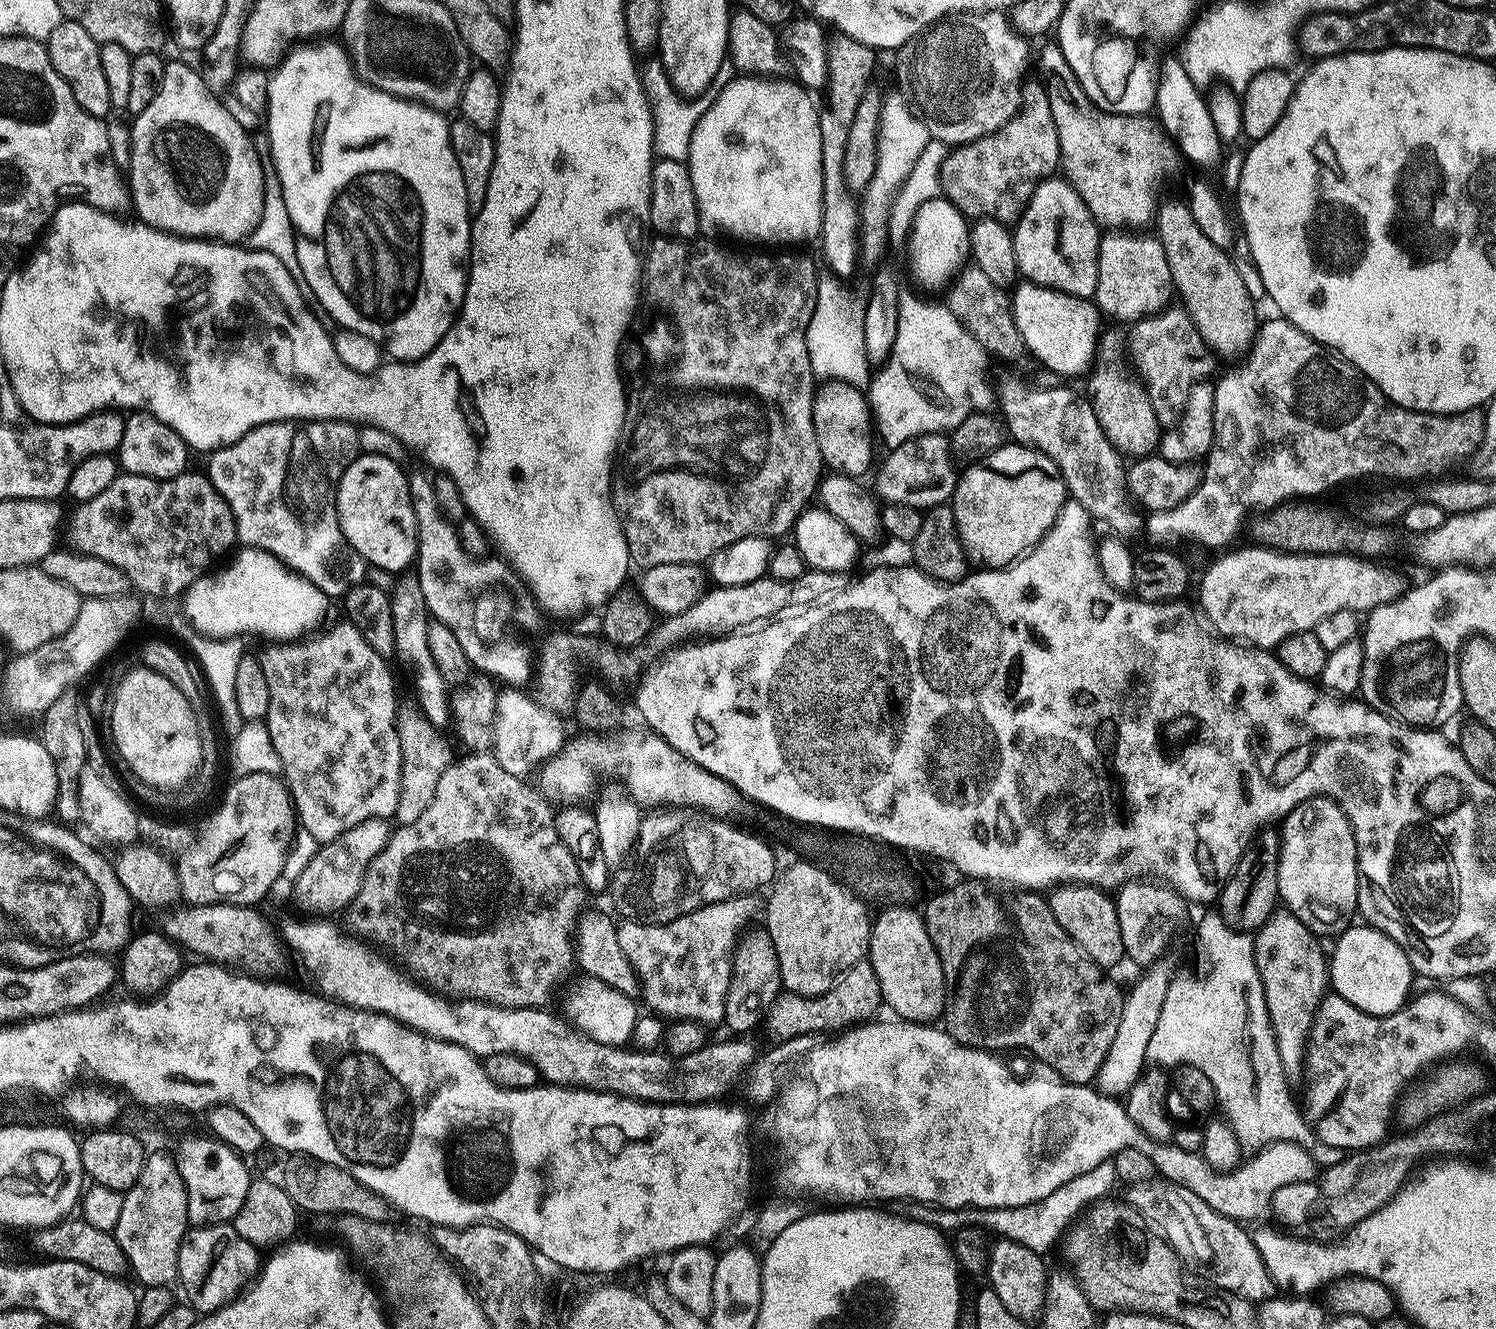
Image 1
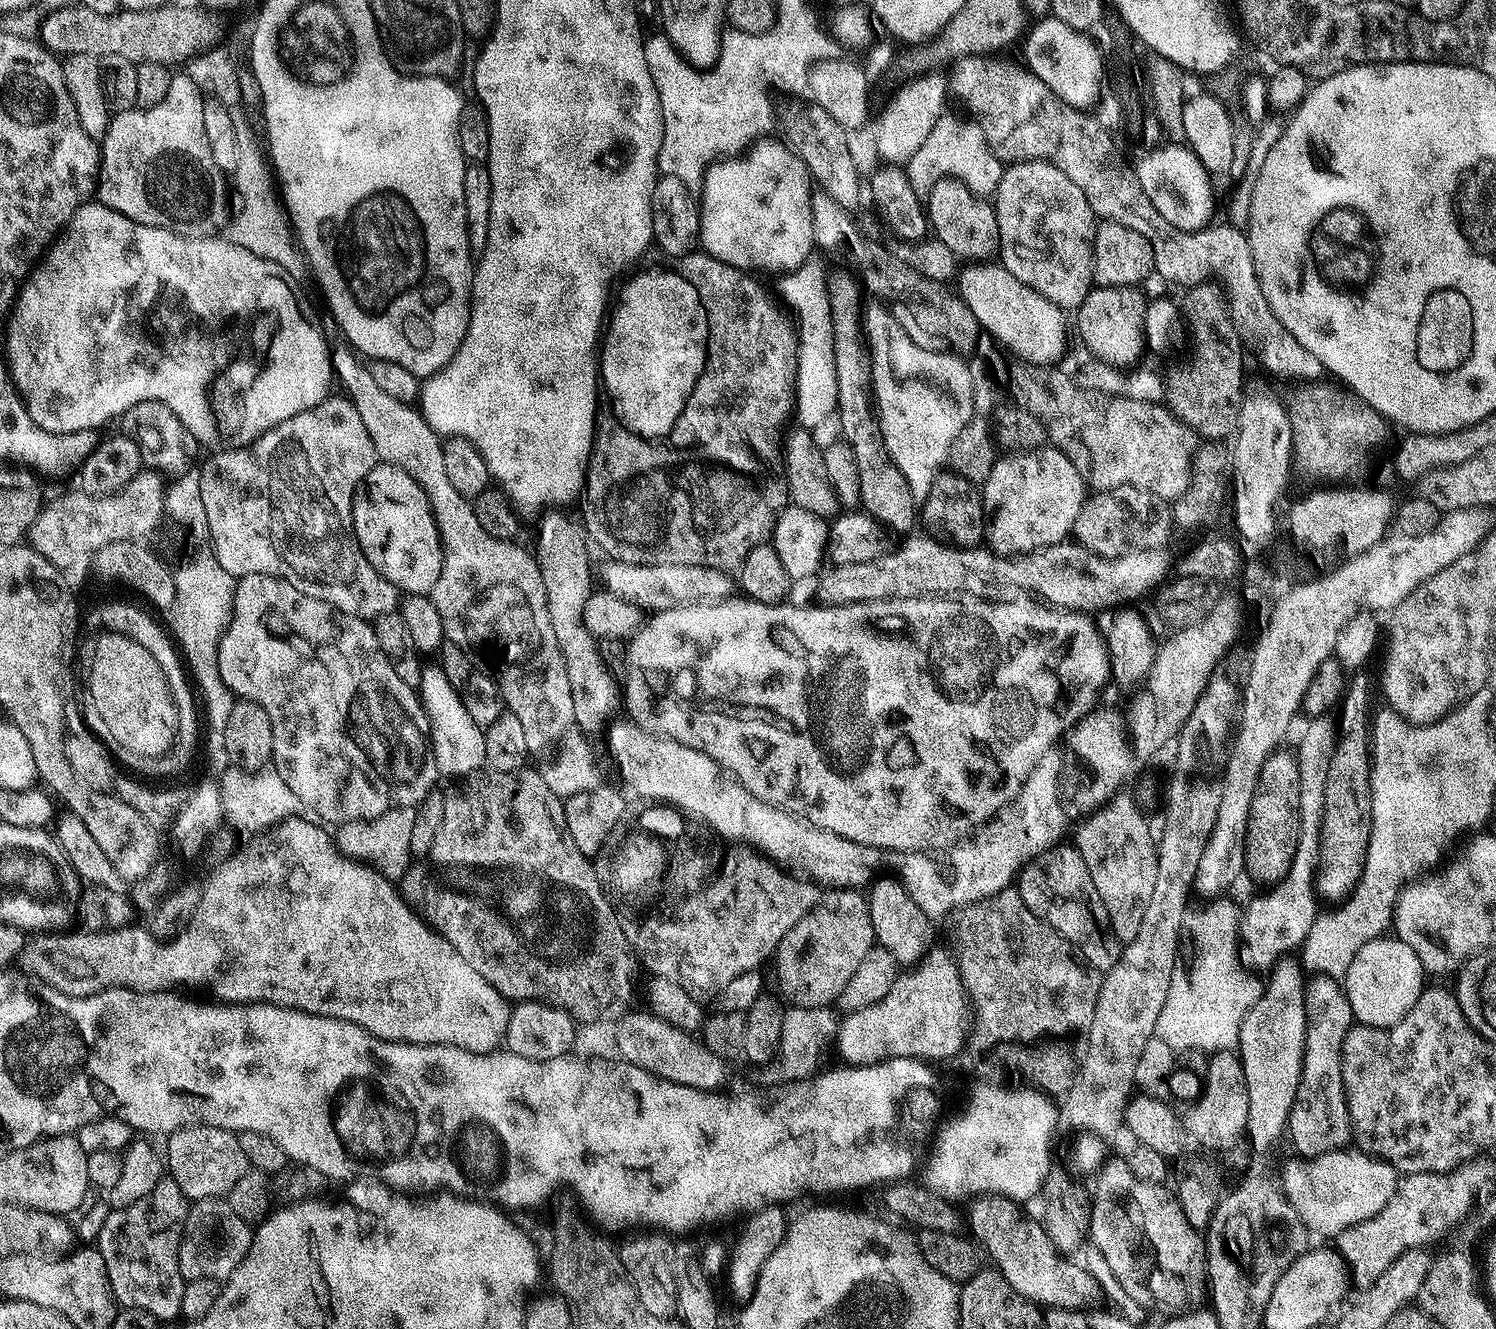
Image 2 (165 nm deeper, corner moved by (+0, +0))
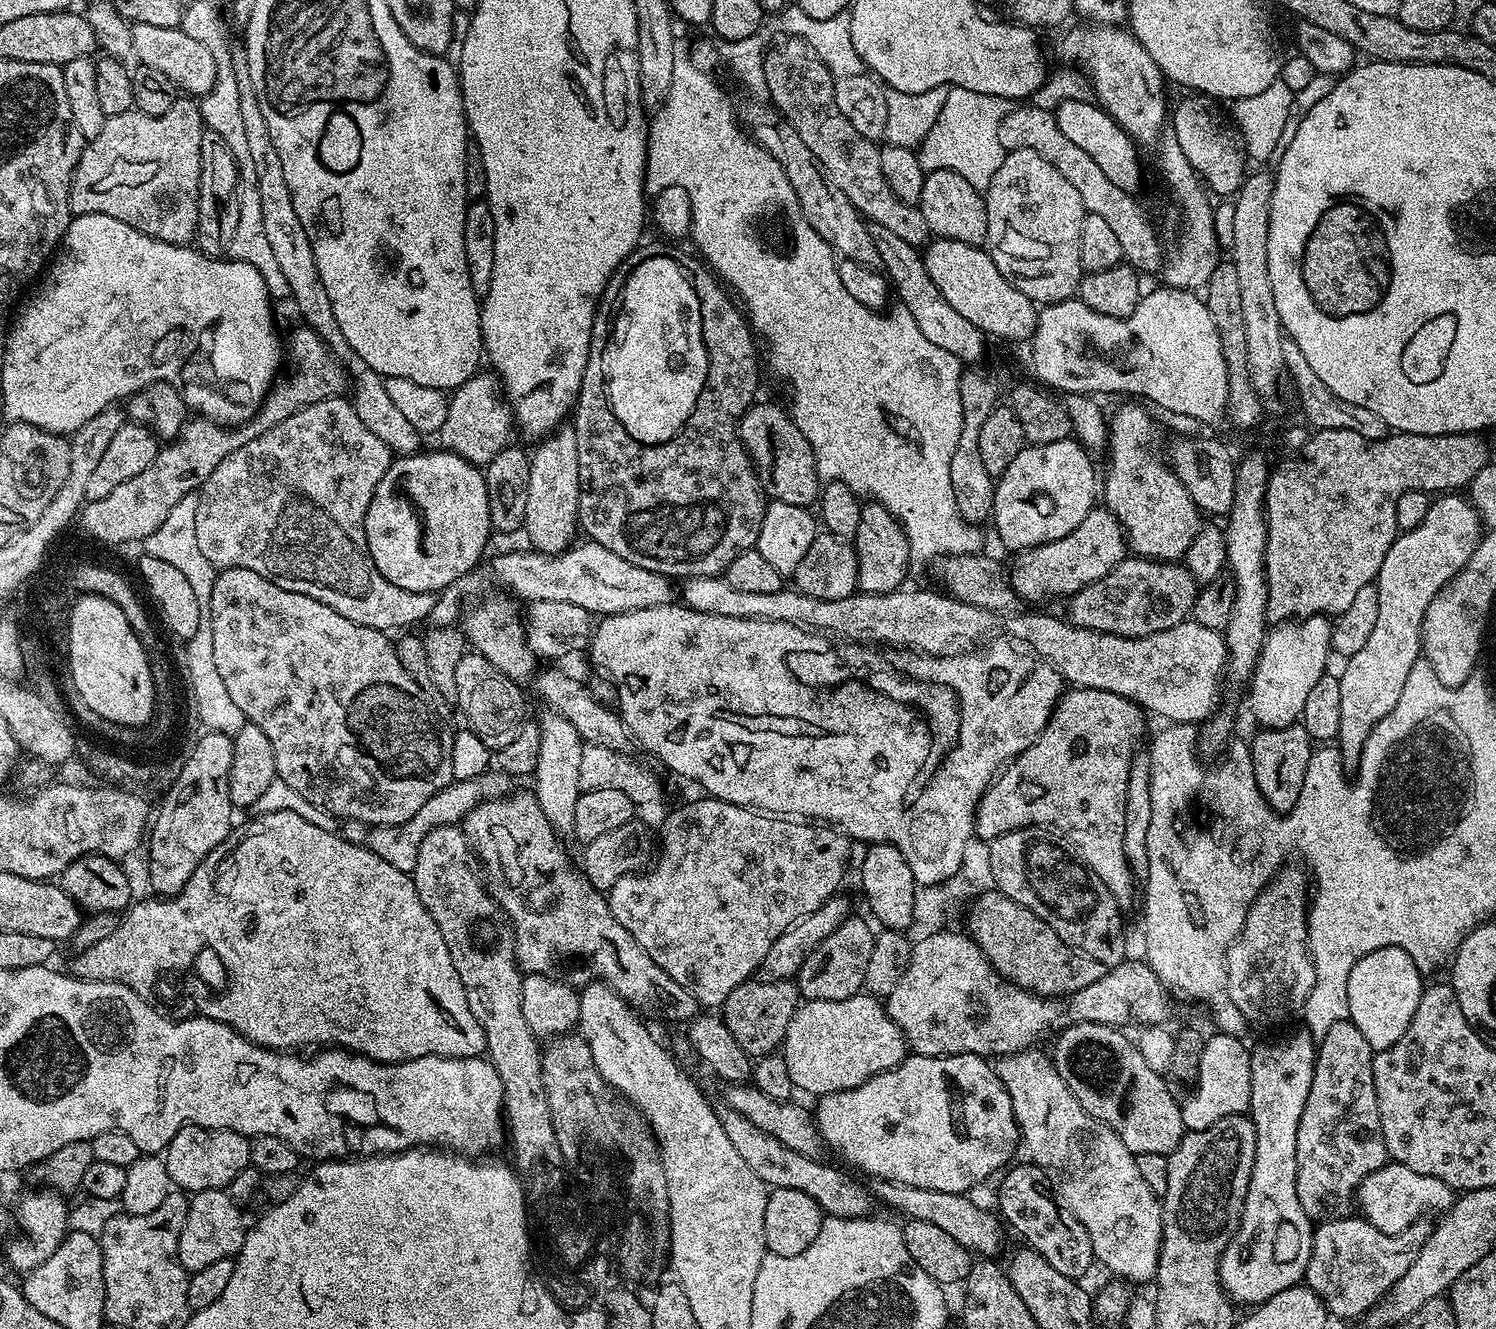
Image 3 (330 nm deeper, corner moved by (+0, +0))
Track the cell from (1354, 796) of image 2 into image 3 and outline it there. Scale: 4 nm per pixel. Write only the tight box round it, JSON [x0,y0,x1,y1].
[1336,494,1480,769]

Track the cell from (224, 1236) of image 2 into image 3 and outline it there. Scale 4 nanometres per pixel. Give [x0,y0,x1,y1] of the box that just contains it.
[176,1188,246,1273]

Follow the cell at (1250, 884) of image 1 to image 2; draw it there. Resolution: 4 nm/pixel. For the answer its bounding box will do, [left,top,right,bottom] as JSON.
[1244,751,1300,886]

